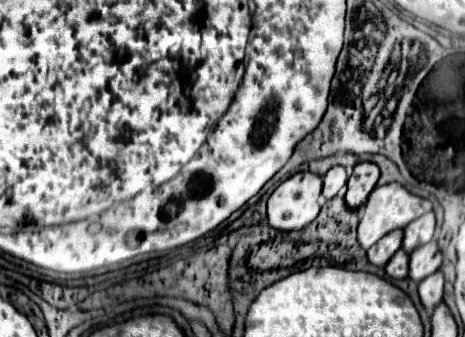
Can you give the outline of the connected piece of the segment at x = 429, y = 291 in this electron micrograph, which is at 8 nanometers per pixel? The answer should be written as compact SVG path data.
M435 271L433 275L429 275L427 279L419 283L419 299L425 311L431 315L443 299L443 273L441 271Z

